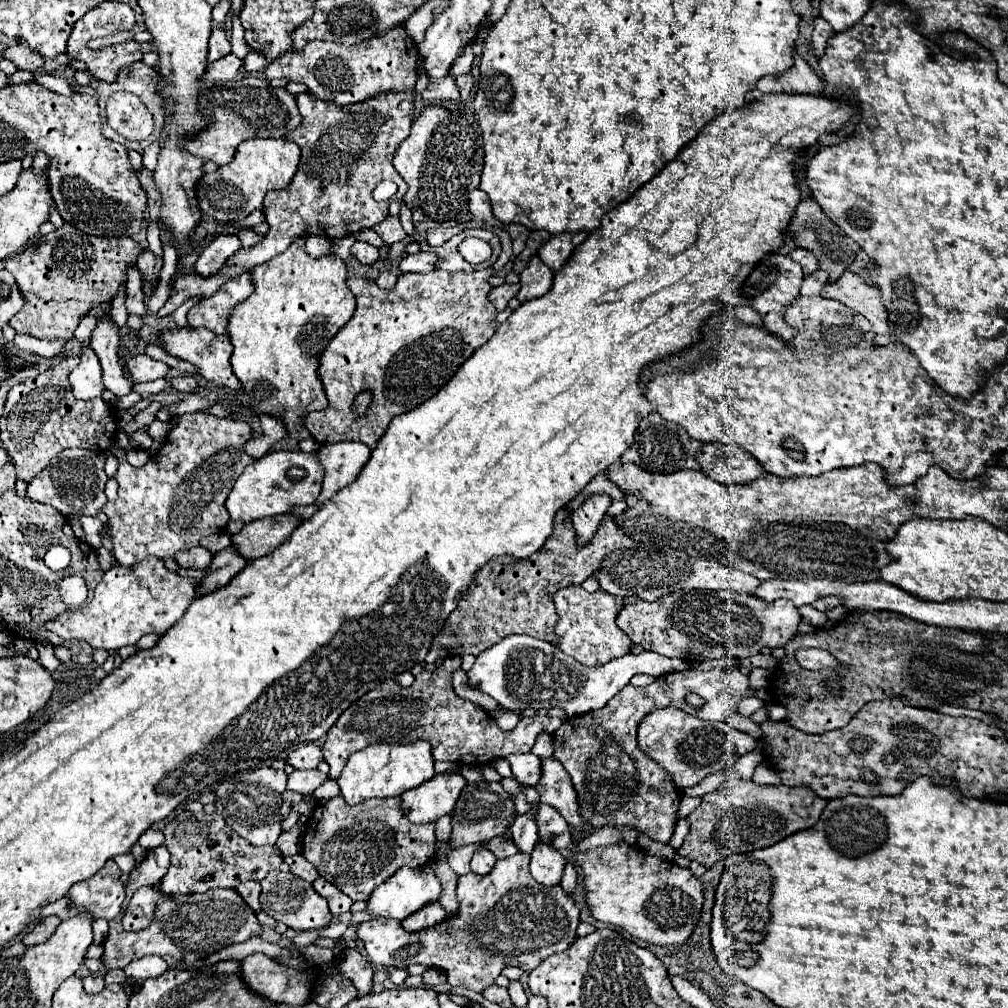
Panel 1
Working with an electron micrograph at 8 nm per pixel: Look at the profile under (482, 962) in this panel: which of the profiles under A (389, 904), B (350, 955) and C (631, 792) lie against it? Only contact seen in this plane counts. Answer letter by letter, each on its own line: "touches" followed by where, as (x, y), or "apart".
A: touches (388, 917)
B: touches (367, 957)
C: apart

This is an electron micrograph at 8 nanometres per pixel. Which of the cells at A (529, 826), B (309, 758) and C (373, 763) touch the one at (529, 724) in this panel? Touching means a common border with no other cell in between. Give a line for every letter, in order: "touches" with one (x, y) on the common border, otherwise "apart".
A: apart
B: touches (322, 753)
C: touches (388, 743)

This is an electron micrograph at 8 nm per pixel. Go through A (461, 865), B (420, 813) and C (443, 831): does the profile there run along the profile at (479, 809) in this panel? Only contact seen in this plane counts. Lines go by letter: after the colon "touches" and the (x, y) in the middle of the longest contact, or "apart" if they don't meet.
A: touches (467, 845)
B: touches (458, 798)
C: touches (450, 827)

